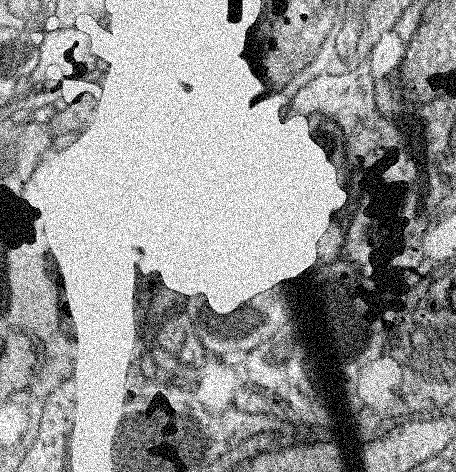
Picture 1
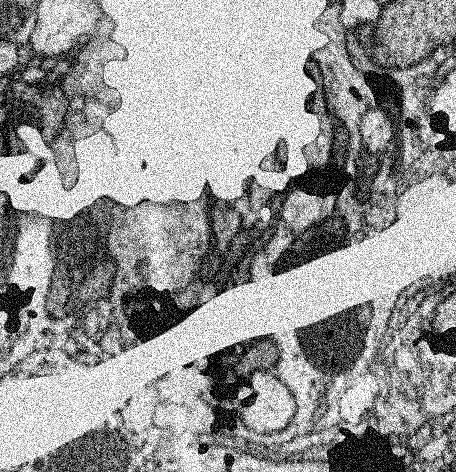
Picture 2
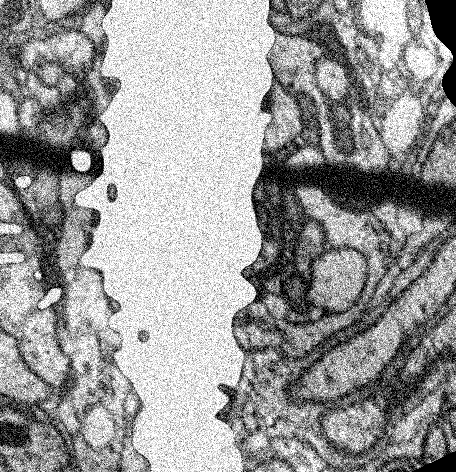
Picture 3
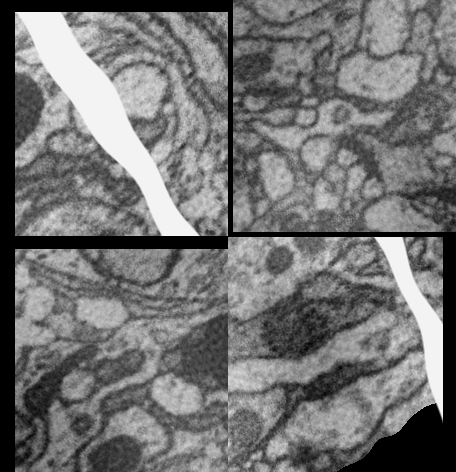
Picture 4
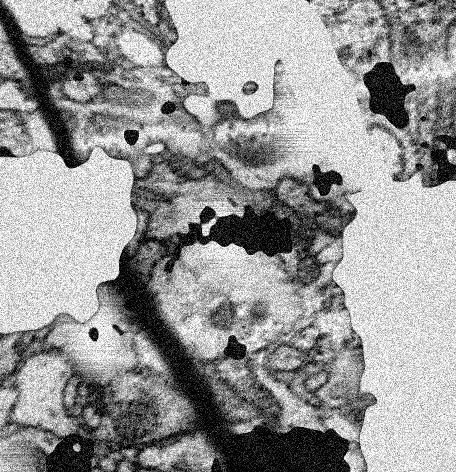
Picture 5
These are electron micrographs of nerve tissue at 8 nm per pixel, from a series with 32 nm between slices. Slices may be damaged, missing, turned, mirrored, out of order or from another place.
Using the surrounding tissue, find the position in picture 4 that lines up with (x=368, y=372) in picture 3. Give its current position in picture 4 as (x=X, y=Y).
(x=217, y=48)

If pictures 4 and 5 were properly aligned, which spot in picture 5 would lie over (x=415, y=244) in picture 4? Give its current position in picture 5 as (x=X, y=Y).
(x=314, y=376)

